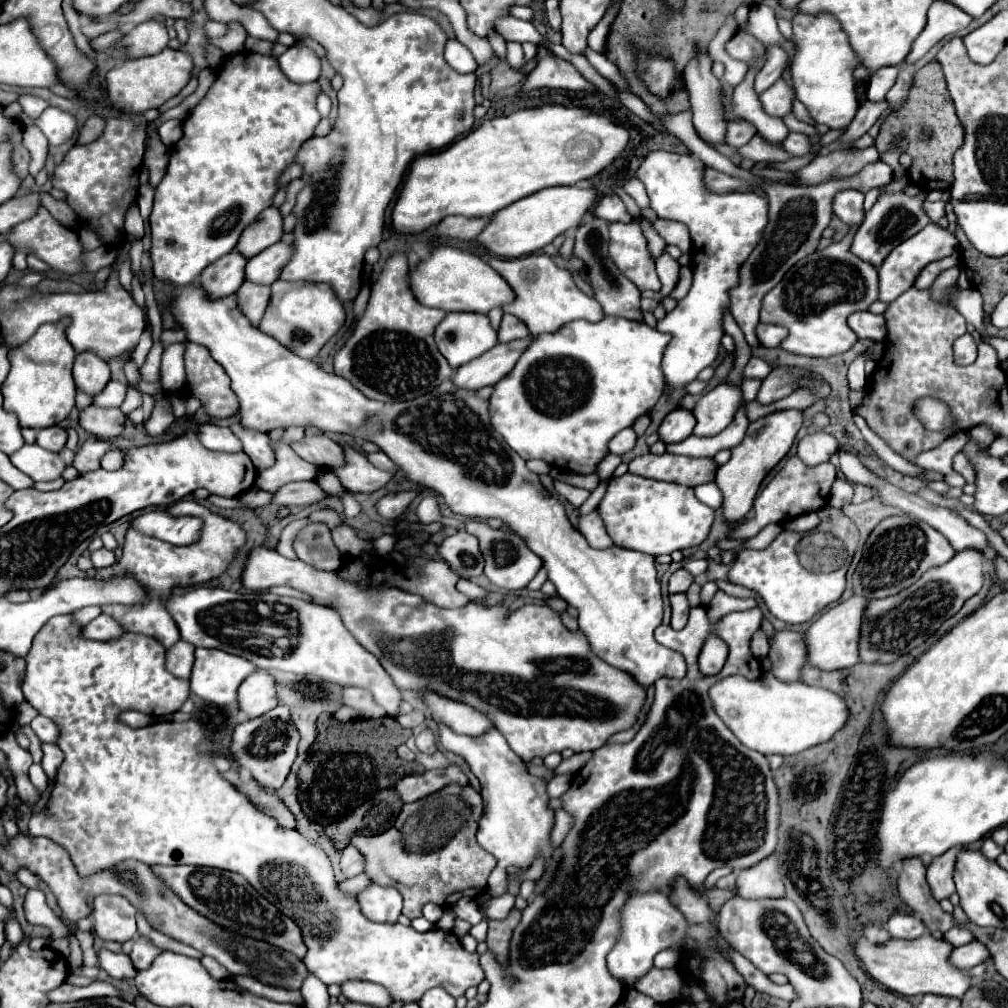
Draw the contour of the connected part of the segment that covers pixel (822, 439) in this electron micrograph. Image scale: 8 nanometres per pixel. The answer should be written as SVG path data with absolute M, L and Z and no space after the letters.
M818 431L818 433L806 435L804 439L800 439L798 457L808 467L816 467L816 465L828 461L832 457L832 453L836 453L836 449L838 449L838 441L832 435Z

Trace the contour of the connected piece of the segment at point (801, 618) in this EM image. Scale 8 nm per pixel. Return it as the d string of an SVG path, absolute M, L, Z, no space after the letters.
M782 531L766 549L762 551L740 551L738 559L734 561L728 577L730 583L748 587L764 599L768 611L786 623L798 625L810 621L816 613L820 613L830 603L838 601L844 587L846 587L846 565L832 571L832 573L812 573L804 569L796 555L796 545L802 539L798 533Z

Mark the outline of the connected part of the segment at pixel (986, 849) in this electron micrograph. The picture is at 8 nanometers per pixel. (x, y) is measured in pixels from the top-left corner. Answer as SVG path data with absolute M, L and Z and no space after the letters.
M990 837L988 839L984 839L984 843L982 843L982 855L986 857L986 859L992 859L992 861L996 861L998 859L998 855L1004 851L1002 847L996 847L992 841L990 841Z

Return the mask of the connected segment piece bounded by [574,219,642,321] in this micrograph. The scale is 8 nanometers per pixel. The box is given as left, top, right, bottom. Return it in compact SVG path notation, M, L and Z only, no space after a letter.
M590 219L576 229L574 255L586 263L586 269L588 269L590 281L592 281L592 289L606 315L624 317L630 321L642 321L640 291L636 285L632 285L632 281L626 281L626 277L622 277L618 273L618 269L614 269L614 265L610 265L610 259L606 259L606 241L608 241L608 221Z

